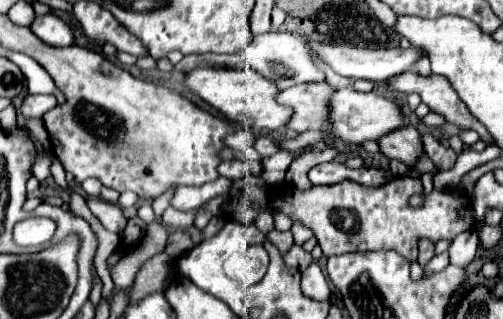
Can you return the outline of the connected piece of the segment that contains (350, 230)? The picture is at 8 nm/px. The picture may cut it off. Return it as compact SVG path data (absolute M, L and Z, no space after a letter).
M400 176L384 186L360 186L358 182L338 182L330 186L312 186L308 190L300 190L296 186L268 188L266 202L256 204L248 196L238 196L234 204L234 220L252 226L260 212L286 214L292 222L300 222L310 228L326 256L336 256L344 252L366 252L366 250L394 250L402 254L408 262L414 262L418 238L454 238L460 234L460 212L454 206L454 194L432 190L424 196L424 204L420 208L410 206L410 198L414 194L424 196L424 188L420 180L410 176Z

